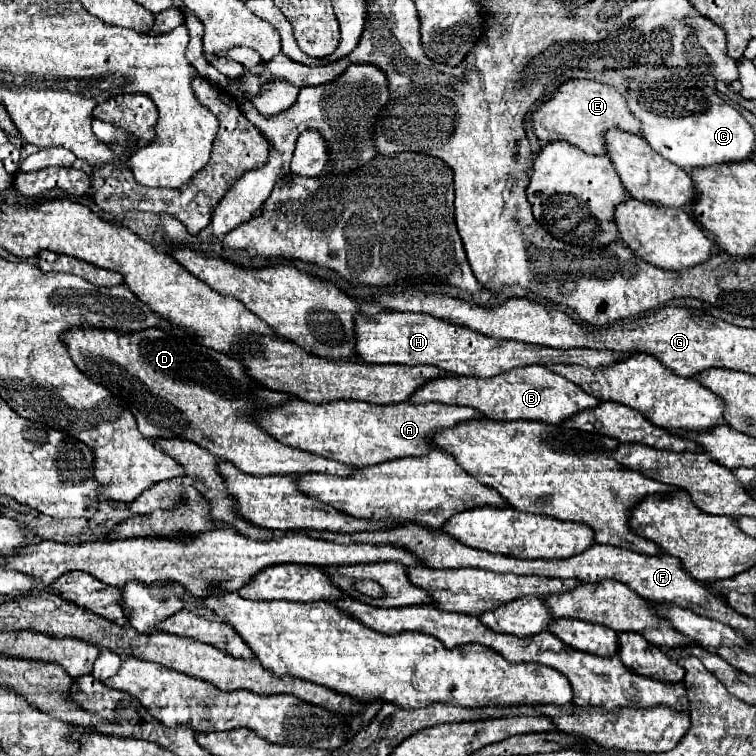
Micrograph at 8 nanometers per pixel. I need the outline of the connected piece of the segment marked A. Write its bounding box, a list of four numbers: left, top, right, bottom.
[259,400,485,468]

